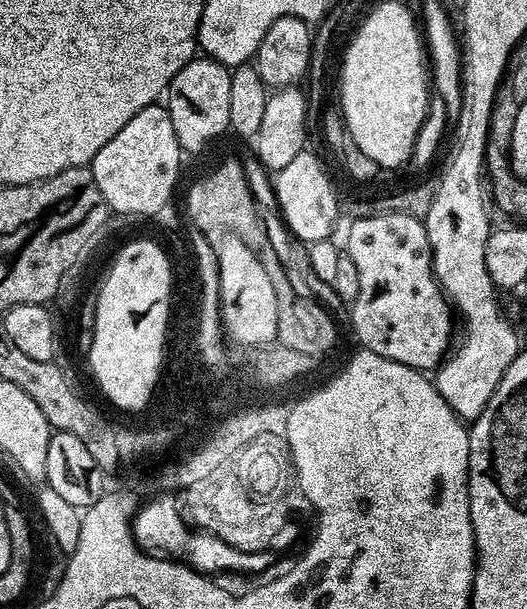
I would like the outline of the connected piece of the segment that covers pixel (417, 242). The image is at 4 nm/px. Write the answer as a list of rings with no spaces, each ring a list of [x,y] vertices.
[[[390,213],[353,219],[347,225],[346,254],[353,259],[355,268],[358,269],[360,288],[357,299],[350,304],[352,331],[360,342],[359,346],[365,351],[378,353],[378,357],[413,367],[416,371],[435,372],[449,354],[453,342],[454,311],[444,298],[444,292],[436,284],[436,275],[432,272],[432,246],[423,222],[402,213]]]

